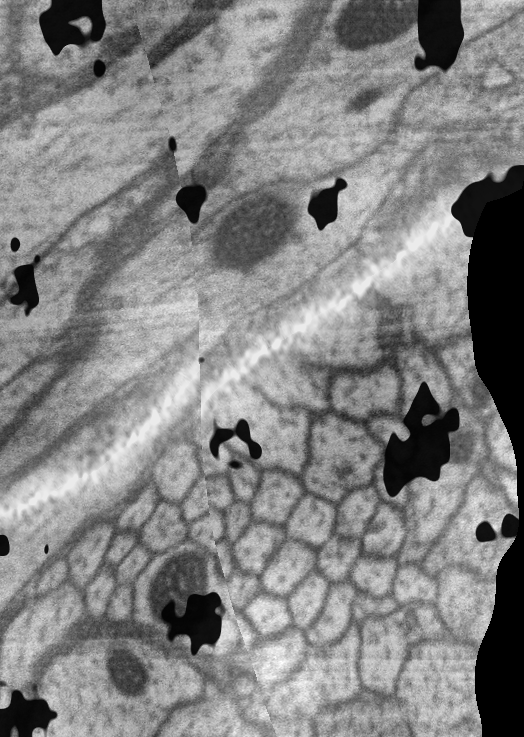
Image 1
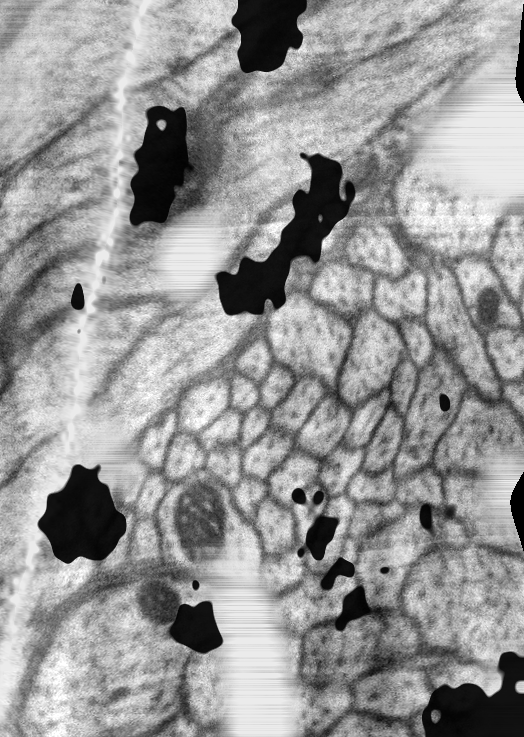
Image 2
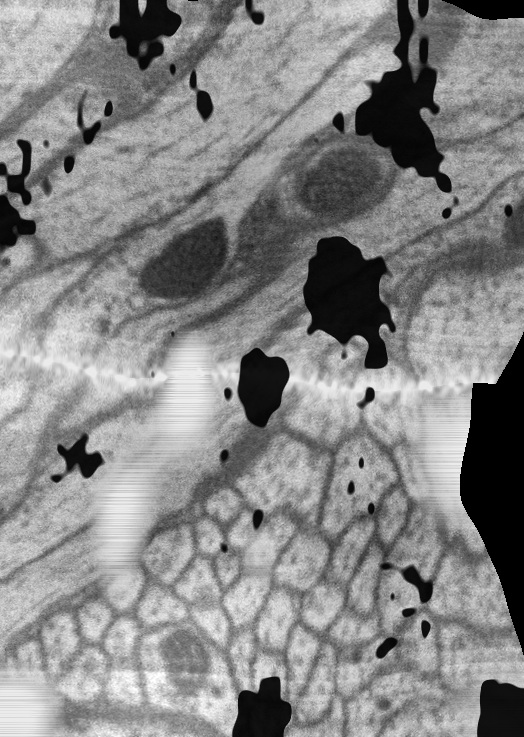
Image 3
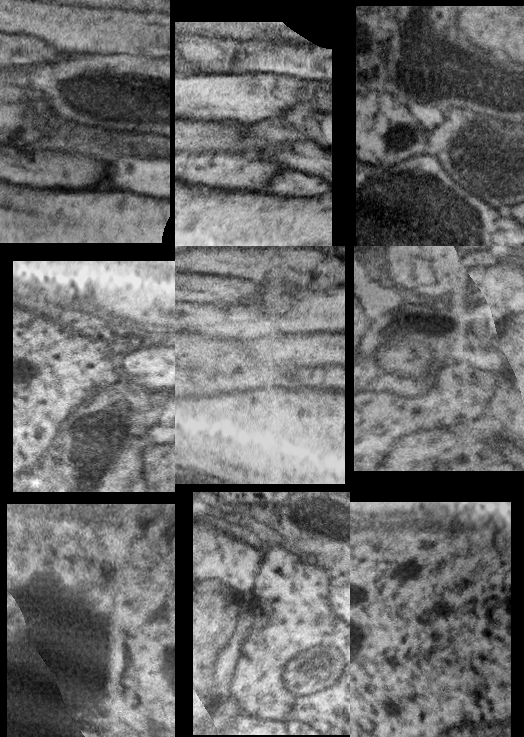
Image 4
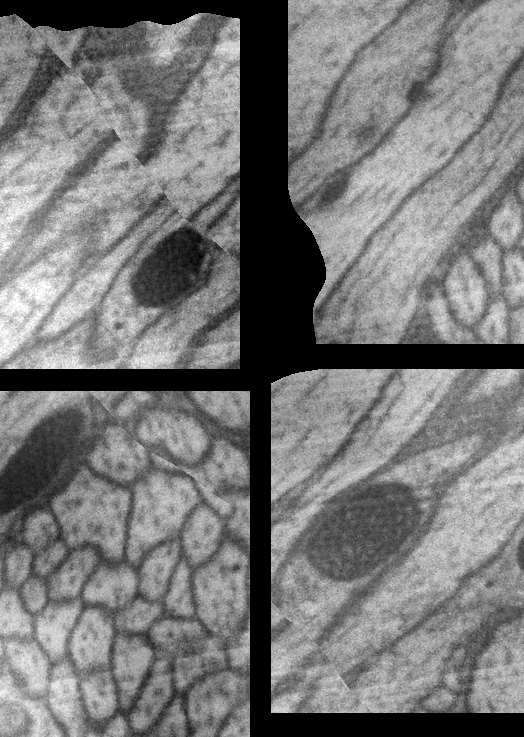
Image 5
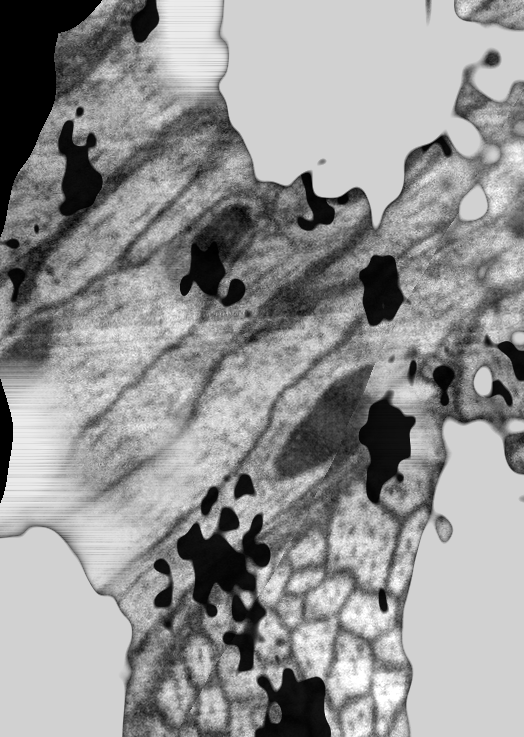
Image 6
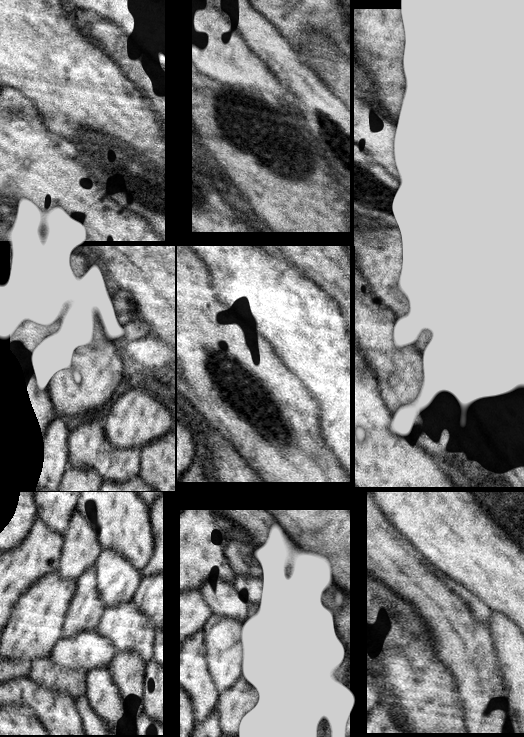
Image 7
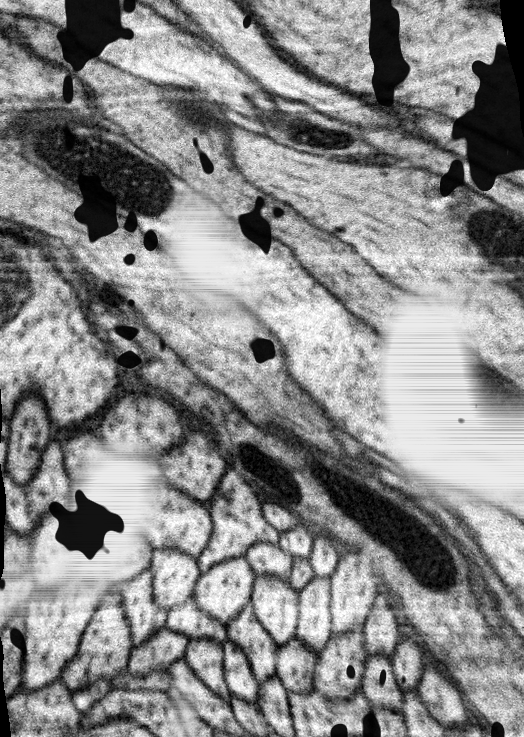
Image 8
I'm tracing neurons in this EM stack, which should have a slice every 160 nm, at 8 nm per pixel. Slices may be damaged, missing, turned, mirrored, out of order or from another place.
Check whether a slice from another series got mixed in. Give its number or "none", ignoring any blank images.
4

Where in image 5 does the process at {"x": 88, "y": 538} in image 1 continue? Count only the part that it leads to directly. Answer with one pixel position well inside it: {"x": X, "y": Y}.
{"x": 465, "y": 287}

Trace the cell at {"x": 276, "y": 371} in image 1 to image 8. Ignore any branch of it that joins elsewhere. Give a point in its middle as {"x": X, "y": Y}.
{"x": 197, "y": 467}

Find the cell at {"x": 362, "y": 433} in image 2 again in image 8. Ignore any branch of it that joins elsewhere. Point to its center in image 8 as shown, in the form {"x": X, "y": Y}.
{"x": 177, "y": 576}

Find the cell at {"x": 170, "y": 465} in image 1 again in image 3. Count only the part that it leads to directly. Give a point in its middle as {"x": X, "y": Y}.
{"x": 172, "y": 548}

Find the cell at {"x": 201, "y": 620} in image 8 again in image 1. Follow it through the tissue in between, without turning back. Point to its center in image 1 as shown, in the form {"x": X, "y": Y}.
{"x": 333, "y": 561}

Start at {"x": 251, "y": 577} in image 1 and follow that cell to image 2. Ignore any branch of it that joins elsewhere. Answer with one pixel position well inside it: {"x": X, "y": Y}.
{"x": 245, "y": 498}

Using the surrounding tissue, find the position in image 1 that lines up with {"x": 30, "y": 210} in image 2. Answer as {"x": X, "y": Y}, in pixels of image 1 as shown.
{"x": 37, "y": 336}

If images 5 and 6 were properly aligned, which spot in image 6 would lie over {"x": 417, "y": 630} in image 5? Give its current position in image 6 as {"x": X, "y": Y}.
{"x": 414, "y": 258}

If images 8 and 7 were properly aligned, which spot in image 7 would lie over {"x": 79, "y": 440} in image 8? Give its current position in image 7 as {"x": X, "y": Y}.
{"x": 80, "y": 451}

